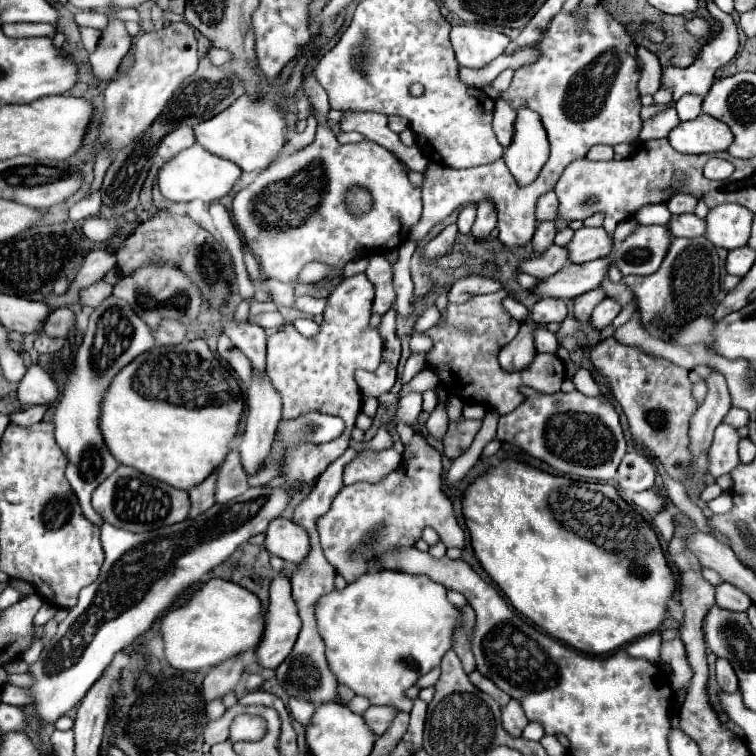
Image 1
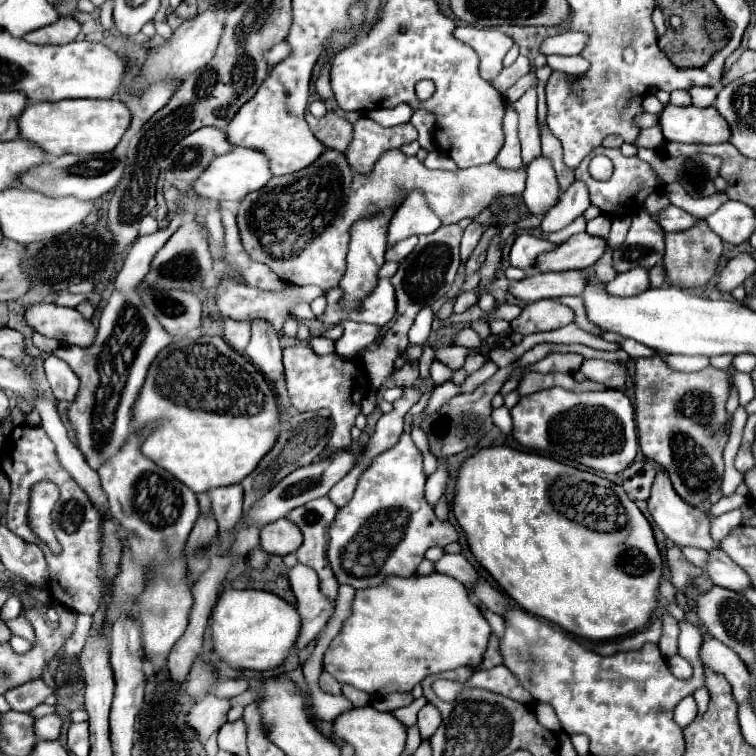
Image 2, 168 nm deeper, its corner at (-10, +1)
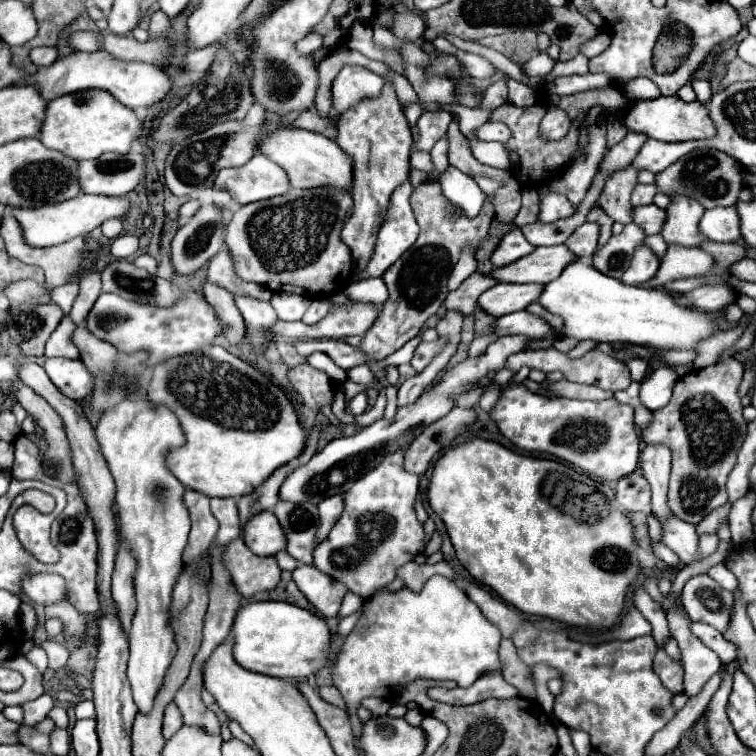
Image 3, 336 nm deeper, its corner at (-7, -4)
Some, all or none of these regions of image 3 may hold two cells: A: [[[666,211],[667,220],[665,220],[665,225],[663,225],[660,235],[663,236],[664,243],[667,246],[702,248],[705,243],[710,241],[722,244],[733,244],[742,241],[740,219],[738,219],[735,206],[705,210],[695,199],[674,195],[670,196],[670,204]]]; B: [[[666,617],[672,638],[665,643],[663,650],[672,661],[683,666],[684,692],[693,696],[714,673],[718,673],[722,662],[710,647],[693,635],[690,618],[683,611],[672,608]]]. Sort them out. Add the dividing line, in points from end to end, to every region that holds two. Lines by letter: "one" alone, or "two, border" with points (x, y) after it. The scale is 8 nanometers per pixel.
A: two, border (705, 210), (700, 216), (698, 229), (710, 240)
B: two, border (671, 638), (676, 642), (680, 650), (682, 664)

